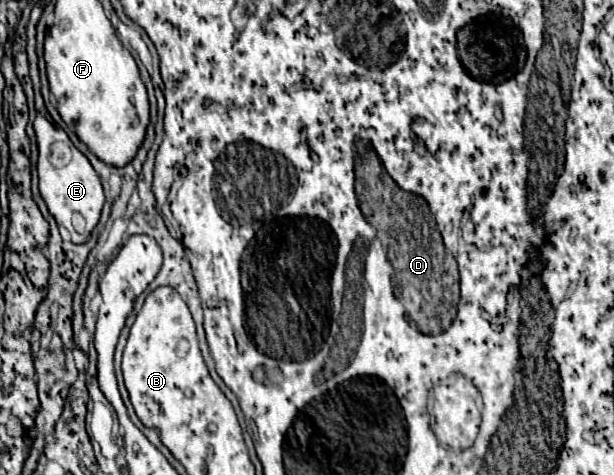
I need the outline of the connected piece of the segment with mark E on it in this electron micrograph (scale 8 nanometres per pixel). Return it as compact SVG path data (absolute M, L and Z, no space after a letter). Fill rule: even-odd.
M32 54L30 56L30 78L32 78L32 84L34 84L34 94L36 94L36 120L34 120L34 130L36 130L36 136L38 136L38 177L39 177L39 191L42 194L42 200L46 202L50 214L56 218L58 226L64 226L70 230L72 234L72 242L76 244L82 244L86 242L86 238L90 236L90 232L94 230L94 226L98 224L98 218L100 218L100 212L102 212L102 206L104 206L104 192L102 192L102 184L100 184L100 178L96 174L96 170L92 168L90 160L78 150L72 146L72 142L68 140L66 132L58 126L54 126L46 106L44 106L44 100L40 96L40 78L38 78L38 62L36 62L36 56ZM56 140L64 140L70 144L72 148L72 162L64 168L54 168L50 164L50 146L52 142ZM77 217L84 219L85 228L82 233L76 232L73 226L73 220Z

